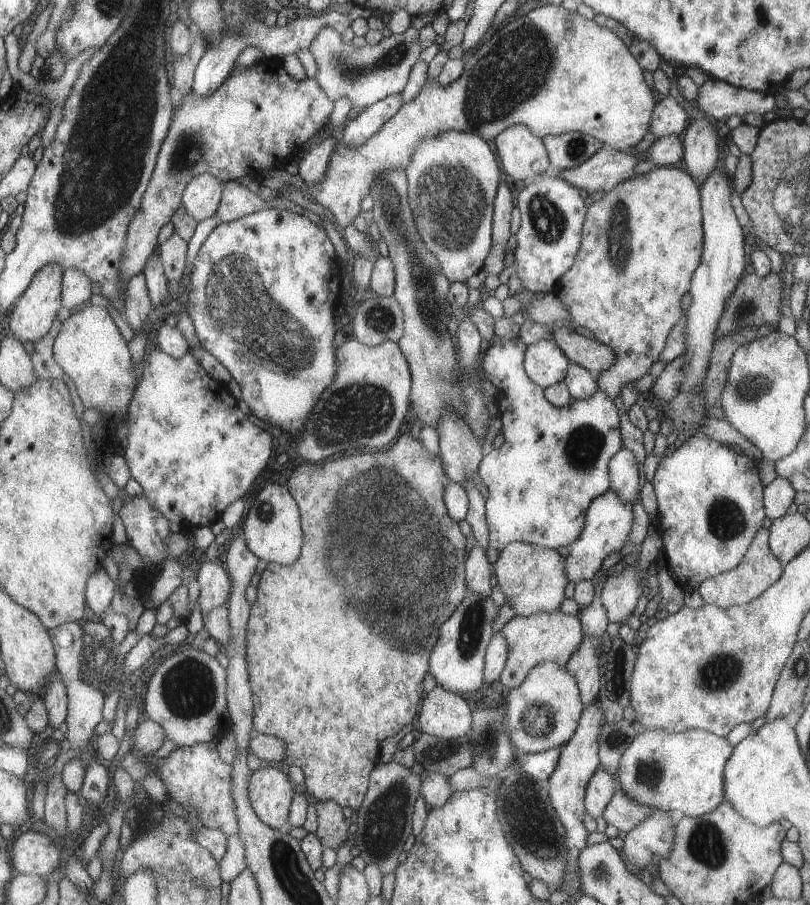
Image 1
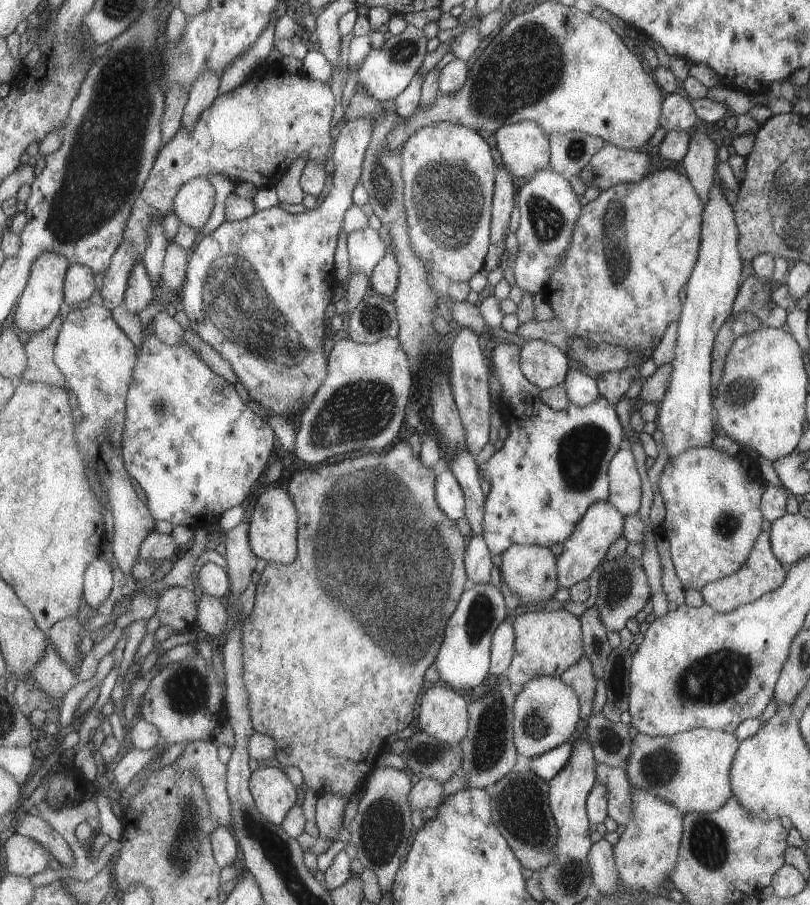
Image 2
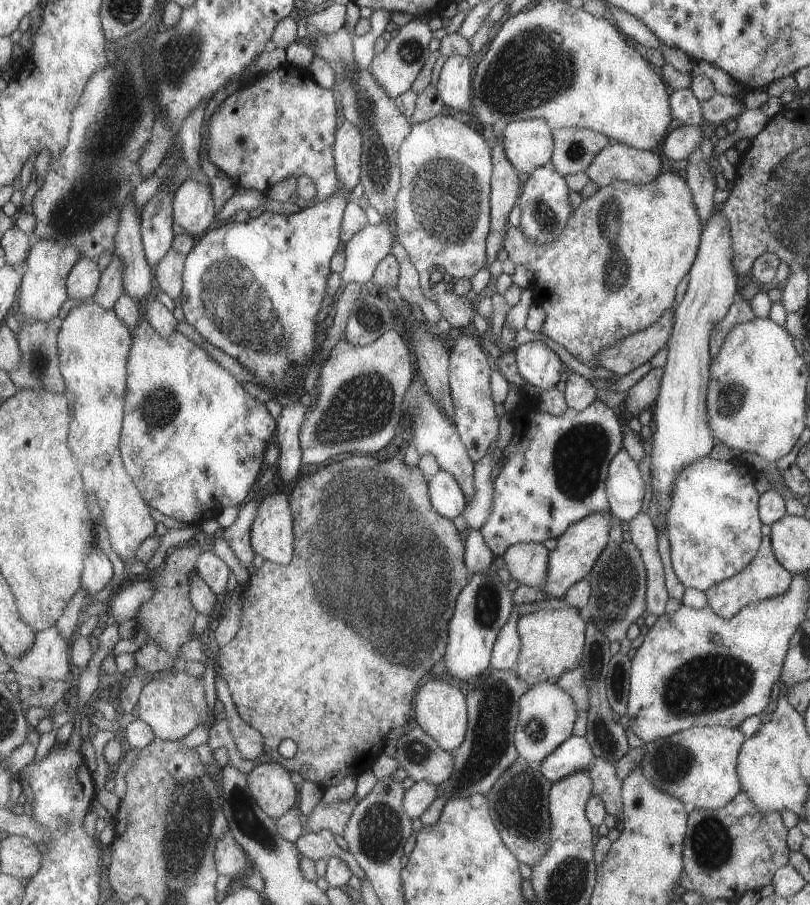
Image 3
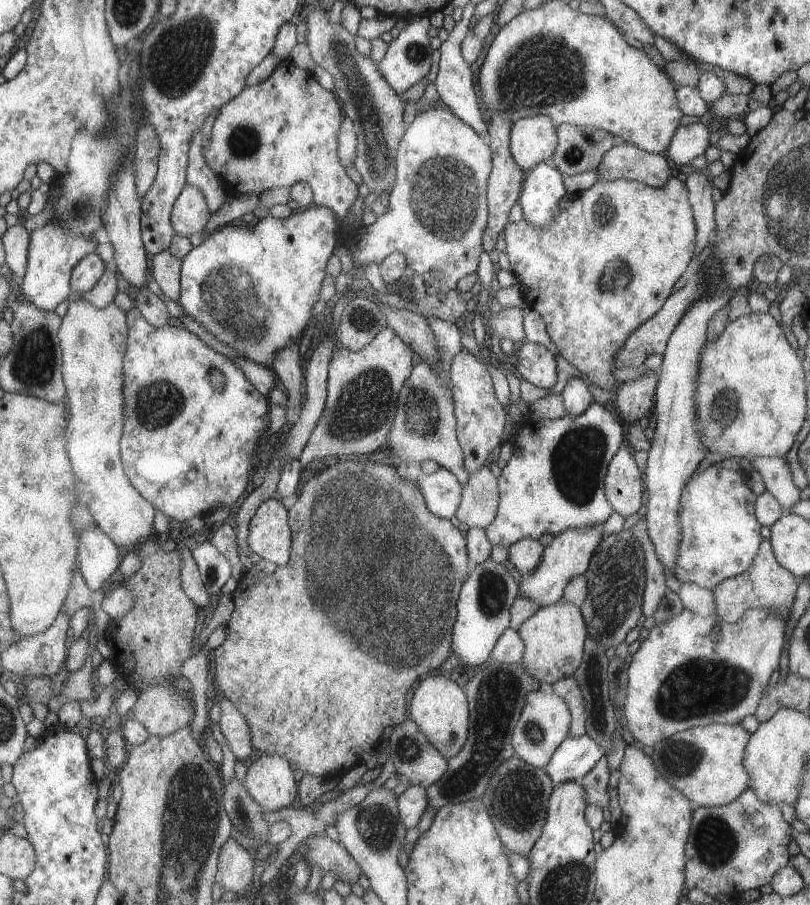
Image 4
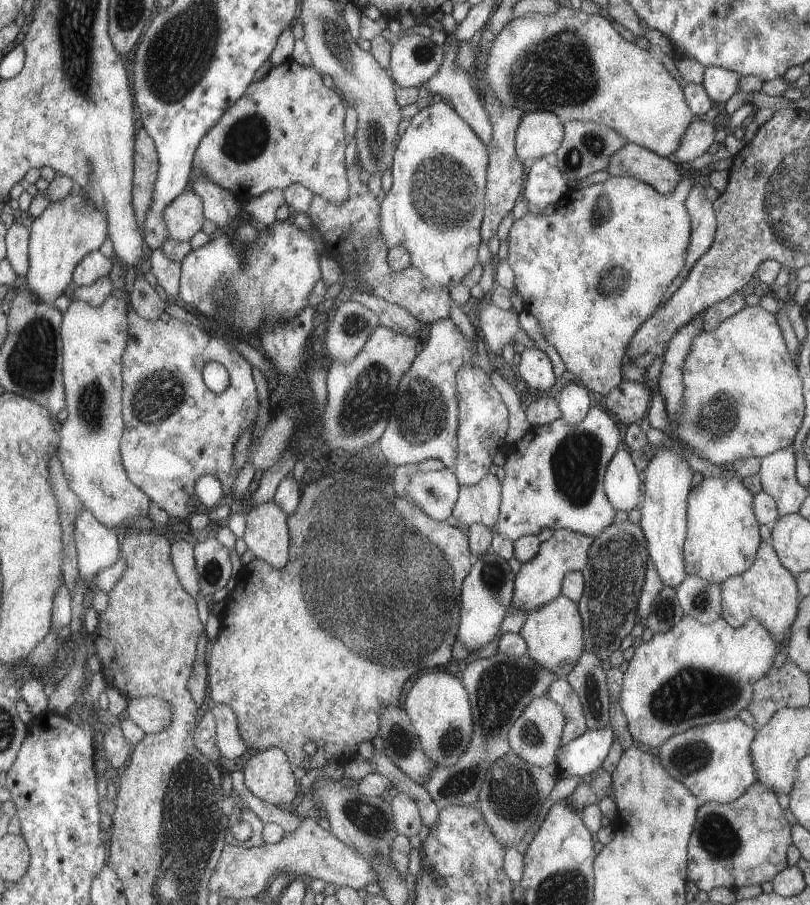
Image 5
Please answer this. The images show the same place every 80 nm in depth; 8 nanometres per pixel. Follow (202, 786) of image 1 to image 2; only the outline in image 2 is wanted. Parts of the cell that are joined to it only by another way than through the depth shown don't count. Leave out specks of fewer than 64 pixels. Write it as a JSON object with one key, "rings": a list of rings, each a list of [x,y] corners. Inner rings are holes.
{"rings":[[[213,741],[188,743],[175,762],[181,771],[195,773],[200,778],[204,788],[207,789],[216,825],[231,829],[234,818],[232,800],[227,788],[228,766],[221,762],[218,747]]]}

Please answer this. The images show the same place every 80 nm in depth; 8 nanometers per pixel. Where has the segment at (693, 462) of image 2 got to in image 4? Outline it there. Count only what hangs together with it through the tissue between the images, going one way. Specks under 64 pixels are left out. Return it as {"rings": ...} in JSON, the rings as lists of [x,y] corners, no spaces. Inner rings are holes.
{"rings":[[[709,465],[693,473],[693,482],[687,482],[679,500],[681,534],[674,575],[681,583],[693,583],[711,590],[721,581],[743,572],[752,564],[757,548],[760,548],[759,540],[762,539],[759,536],[760,522],[753,516],[753,502],[756,502],[755,492],[739,471]]]}

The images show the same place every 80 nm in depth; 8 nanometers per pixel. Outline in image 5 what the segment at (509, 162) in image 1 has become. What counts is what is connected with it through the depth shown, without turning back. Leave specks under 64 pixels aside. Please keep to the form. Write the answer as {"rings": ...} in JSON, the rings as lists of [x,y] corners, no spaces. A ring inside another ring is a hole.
{"rings":[[[545,110],[525,113],[516,128],[517,158],[529,165],[539,158],[552,157],[563,140],[563,124]]]}

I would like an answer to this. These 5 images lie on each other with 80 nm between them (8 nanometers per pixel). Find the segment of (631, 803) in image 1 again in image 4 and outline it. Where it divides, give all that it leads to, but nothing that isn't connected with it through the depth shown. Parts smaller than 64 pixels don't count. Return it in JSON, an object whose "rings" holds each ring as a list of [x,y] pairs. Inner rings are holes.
{"rings":[[[603,755],[595,766],[577,781],[584,787],[587,804],[596,804],[600,809],[608,808],[609,797],[606,788],[609,772],[605,755]]]}

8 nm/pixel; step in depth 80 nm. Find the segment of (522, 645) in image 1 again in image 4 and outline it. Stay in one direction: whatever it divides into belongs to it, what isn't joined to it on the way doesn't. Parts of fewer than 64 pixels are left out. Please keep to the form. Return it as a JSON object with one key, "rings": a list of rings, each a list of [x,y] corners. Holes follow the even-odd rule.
{"rings":[[[560,600],[538,608],[532,616],[521,622],[516,632],[524,644],[520,663],[541,687],[551,686],[556,680],[572,676],[583,660],[587,624],[580,609],[567,601]]]}

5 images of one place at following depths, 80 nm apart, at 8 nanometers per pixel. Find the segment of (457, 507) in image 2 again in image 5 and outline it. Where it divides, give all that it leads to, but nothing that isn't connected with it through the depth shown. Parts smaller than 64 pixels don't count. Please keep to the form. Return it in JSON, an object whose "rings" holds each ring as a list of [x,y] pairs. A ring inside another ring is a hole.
{"rings":[[[416,468],[405,490],[411,503],[420,506],[429,518],[445,521],[452,514],[458,488],[456,476],[449,468],[427,472]]]}

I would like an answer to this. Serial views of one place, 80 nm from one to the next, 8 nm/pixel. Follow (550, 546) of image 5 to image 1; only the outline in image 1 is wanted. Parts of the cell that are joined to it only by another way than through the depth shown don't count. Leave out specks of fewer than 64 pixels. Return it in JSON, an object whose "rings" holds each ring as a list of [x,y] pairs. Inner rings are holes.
{"rings":[[[612,488],[607,489],[588,506],[585,526],[580,536],[569,546],[569,554],[566,556],[566,579],[574,583],[590,581],[595,572],[599,571],[605,556],[617,552],[627,542],[629,530],[631,530],[631,506],[623,504]]]}

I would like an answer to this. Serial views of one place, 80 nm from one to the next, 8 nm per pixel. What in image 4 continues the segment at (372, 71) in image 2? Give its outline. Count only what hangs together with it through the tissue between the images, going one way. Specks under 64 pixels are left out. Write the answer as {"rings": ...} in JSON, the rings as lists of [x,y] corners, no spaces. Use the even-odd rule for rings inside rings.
{"rings":[[[425,14],[405,19],[405,27],[398,32],[395,39],[391,39],[387,54],[383,57],[383,60],[378,62],[380,71],[385,75],[385,78],[389,81],[389,86],[398,96],[409,86],[420,81],[429,70],[431,50],[429,50],[429,38],[427,38],[427,26],[430,26],[427,24],[427,17],[428,15]]]}

